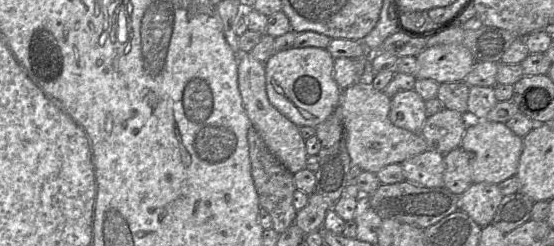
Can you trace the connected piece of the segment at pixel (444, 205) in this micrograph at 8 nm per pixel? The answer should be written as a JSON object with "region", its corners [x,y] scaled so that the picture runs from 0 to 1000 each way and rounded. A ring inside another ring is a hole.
{"region":[[[733,732],[709,748],[686,748],[671,789],[659,797],[666,801],[671,846],[690,890],[708,890],[762,931],[769,931],[787,911],[796,890],[827,854],[829,793],[816,785],[803,756],[767,760]]]}

